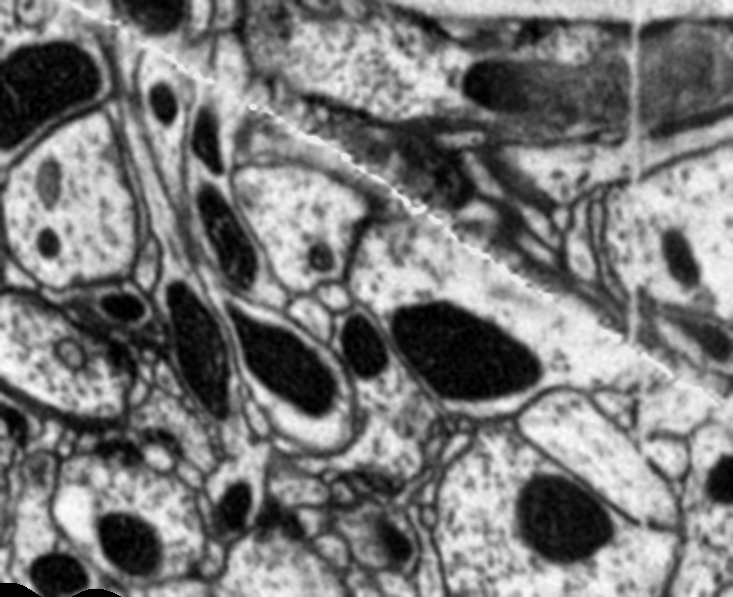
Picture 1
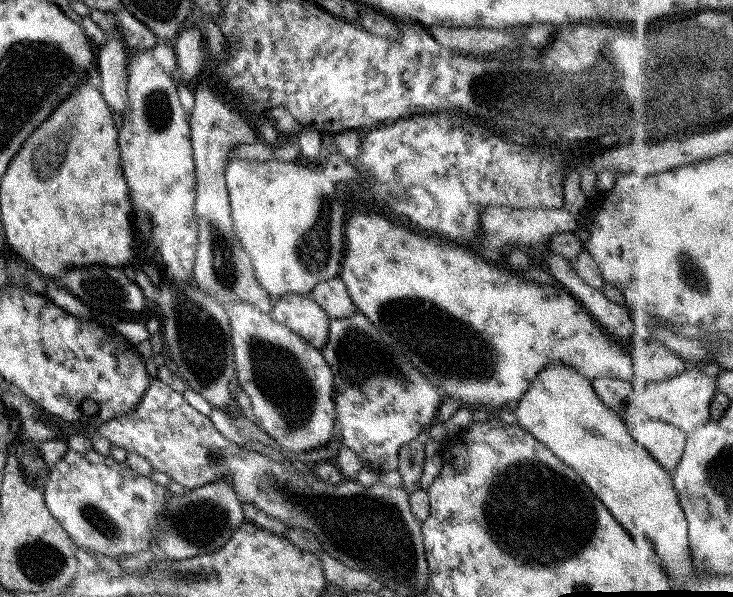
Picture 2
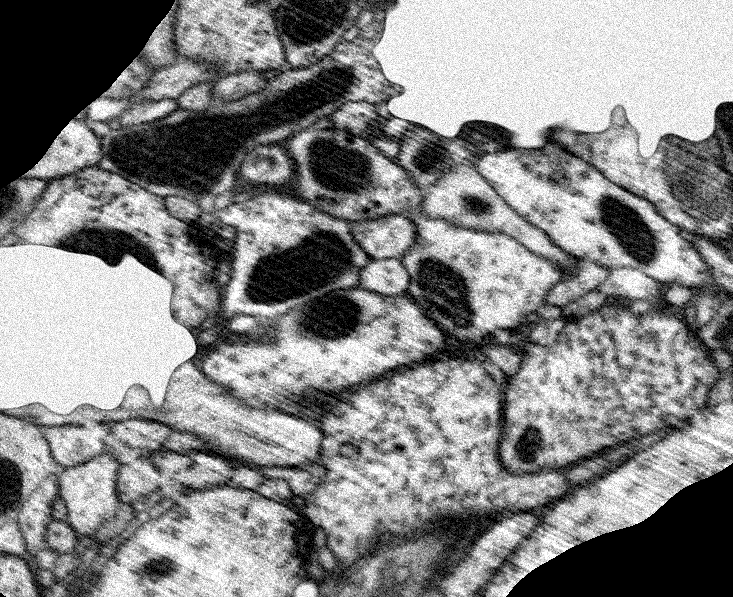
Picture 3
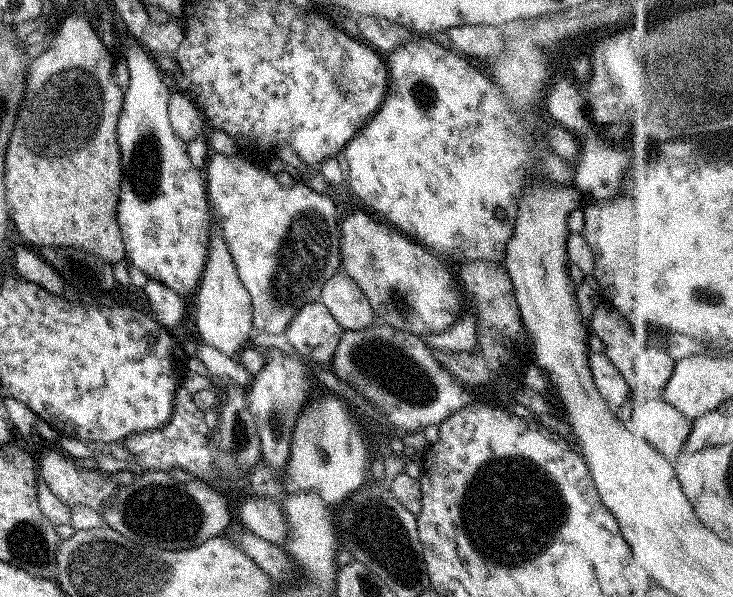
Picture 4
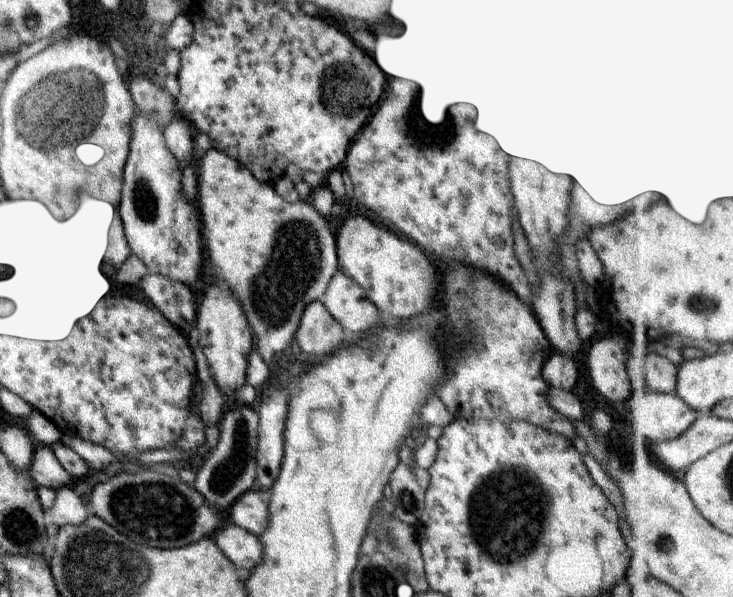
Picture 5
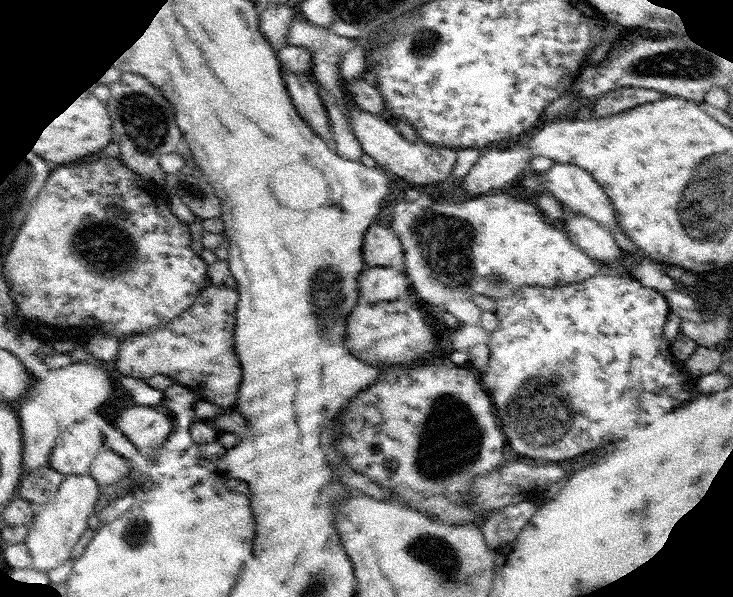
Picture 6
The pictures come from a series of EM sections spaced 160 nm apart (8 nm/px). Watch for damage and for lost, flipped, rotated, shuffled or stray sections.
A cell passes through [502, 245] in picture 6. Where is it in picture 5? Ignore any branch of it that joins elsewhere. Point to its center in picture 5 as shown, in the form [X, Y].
[278, 257]

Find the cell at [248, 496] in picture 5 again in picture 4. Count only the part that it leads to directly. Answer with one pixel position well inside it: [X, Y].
[262, 516]

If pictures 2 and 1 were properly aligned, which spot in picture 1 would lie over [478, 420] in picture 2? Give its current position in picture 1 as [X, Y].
[483, 423]

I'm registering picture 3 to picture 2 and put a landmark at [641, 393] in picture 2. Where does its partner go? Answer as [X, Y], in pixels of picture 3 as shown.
[120, 452]

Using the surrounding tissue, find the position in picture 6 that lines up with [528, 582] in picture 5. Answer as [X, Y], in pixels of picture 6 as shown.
[48, 228]

